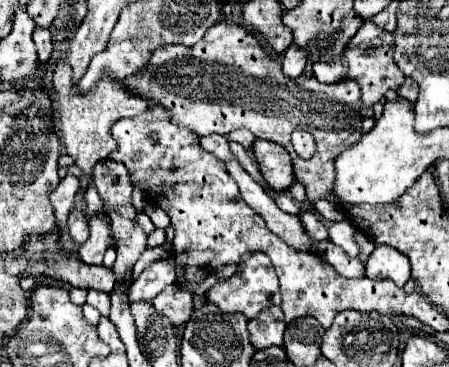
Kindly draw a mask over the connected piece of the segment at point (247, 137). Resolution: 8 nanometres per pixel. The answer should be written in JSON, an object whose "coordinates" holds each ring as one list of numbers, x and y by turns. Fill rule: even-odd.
{"coordinates":[[239,129,239,131,233,131,233,133,229,133,229,135,227,135,227,139,241,143,245,149,249,149,249,147,253,145,253,141,255,141,253,133,251,133,251,131,247,131,247,129]]}

